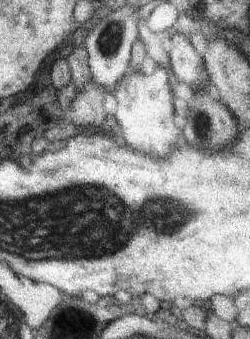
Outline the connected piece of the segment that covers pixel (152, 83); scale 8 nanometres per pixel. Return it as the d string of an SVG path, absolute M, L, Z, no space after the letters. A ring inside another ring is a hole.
M160 66L154 68L152 74L144 74L139 69L130 68L126 76L122 76L122 82L118 80L112 96L116 100L115 118L120 125L123 137L126 138L126 144L146 154L156 154L156 156L168 154L168 150L180 138L178 126L182 126L183 122L177 117L173 107L174 96L167 72ZM172 120L180 124L176 126Z

